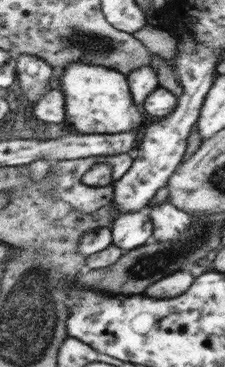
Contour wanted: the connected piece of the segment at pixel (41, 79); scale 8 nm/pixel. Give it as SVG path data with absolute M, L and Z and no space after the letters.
M21 53L16 57L17 84L22 96L28 101L29 112L36 106L36 102L48 92L48 84L54 72L51 65L35 55Z

